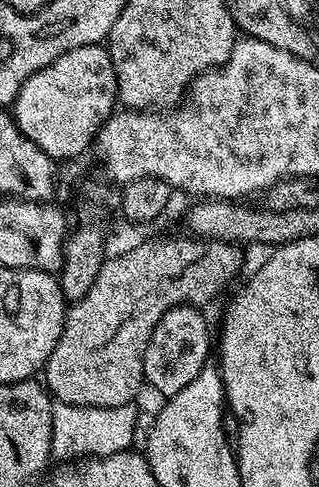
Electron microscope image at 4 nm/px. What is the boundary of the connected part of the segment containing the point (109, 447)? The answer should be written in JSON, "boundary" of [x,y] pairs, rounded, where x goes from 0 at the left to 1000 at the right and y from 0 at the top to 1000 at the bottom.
{"boundary":[[[179,823],[160,860],[160,932],[191,947],[313,943],[420,920],[417,887],[429,881],[426,830],[386,836],[285,836]]]}

